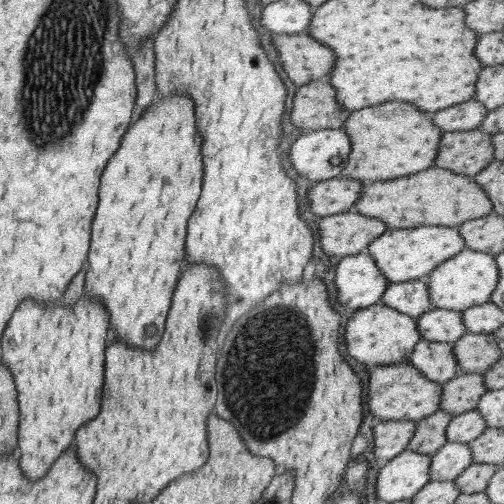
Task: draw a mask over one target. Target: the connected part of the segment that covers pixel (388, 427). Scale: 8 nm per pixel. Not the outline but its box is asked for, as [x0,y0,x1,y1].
[373,421,416,463]

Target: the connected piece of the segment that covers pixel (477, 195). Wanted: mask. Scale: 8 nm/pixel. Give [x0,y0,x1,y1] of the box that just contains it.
[352,166,493,229]

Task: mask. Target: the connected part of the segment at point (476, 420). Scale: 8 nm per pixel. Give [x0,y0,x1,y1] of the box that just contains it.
[446,409,488,443]

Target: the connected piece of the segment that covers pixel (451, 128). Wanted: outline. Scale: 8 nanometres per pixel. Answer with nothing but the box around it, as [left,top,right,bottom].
[431,98,487,132]

